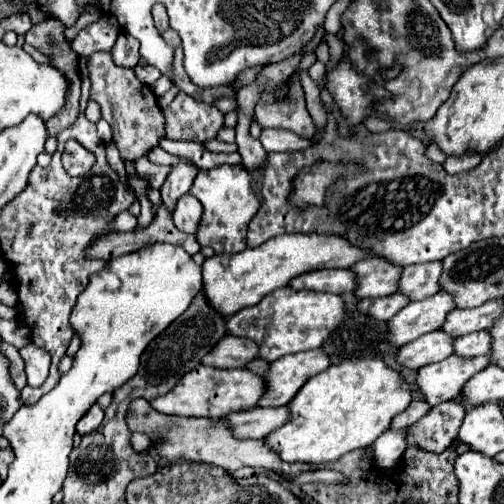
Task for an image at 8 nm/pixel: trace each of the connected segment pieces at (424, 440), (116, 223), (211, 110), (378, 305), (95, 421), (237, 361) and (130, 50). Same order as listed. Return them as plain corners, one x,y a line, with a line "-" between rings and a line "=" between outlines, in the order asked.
456,400
442,402
440,406
432,408
420,422
408,428
406,440
412,446
416,444
432,452
446,450
452,444
452,440
458,436
464,414
466,410
460,402
=
130,212
118,214
110,224
108,224
108,232
124,232
124,230
134,230
136,228
136,218
=
178,92
172,104
162,112
166,118
166,136
170,140
206,142
216,138
216,132
224,122
224,114
220,110
212,104
194,100
184,92
=
396,292
396,294
390,294
390,296
380,296
380,298
362,298
358,308
376,318
376,320
390,320
398,310
402,310
406,304
408,304
408,296
=
98,404
92,406
92,410
88,410
88,414
84,414
84,418
80,418
80,422
76,424
76,432
82,434
82,436
84,436
84,434
92,434
92,432
100,426
102,418
104,418
104,414
102,414
102,410
98,408
=
224,336
216,350
204,358
204,364
214,368
246,368
258,356
258,344
250,338
=
120,34
114,48
112,48
112,58
116,62
116,66
124,66
124,68
134,68
140,60
138,56
138,48
140,42
128,34

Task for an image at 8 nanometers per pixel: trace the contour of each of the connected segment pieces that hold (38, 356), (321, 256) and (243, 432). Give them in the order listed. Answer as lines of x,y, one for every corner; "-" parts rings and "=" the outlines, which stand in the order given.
28,344
20,350
24,362
26,362
26,374
28,374
28,386
40,386
50,368
50,354
34,344
=
288,234
288,236
280,236
280,238
270,238
268,242
264,242
262,246
256,248
246,248
240,254
222,254
222,256
212,256
206,258
206,262
202,264
204,272
204,294
208,294
208,302
212,302
216,306
216,310
220,310
220,314
232,316
238,310
246,308
246,306
254,306
258,304
266,294
270,294
276,288
288,286
288,282
304,272
312,272
312,270
322,270
322,268
350,268
352,264
370,258
370,252
364,248
354,246
352,242
348,242
346,238
340,236
324,236
324,234
=
288,406
276,408
252,408
248,412
228,414
228,424
238,438
266,438
270,432
280,428
292,416

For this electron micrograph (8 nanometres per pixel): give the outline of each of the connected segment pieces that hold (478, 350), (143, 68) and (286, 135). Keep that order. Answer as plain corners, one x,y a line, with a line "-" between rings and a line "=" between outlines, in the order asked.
480,330
456,338
456,354
464,358
488,354
490,348
492,348
492,334
488,334
488,330
=
140,62
140,64
134,68
134,74
136,74
136,78
138,78
142,84
148,84
148,86
150,86
158,76
162,76
158,68
154,68
154,66
146,64
146,62
=
262,130
260,142
266,152
294,152
312,146
310,140
288,130

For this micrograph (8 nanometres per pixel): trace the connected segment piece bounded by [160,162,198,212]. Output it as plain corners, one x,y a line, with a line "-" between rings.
180,162
180,164
172,166
170,174
166,176
166,182
164,182
162,188
160,188
162,202
168,206
170,212
174,210
176,200
190,190
190,186
192,186
196,174
198,174
198,166
194,166
194,164
184,164
184,162

